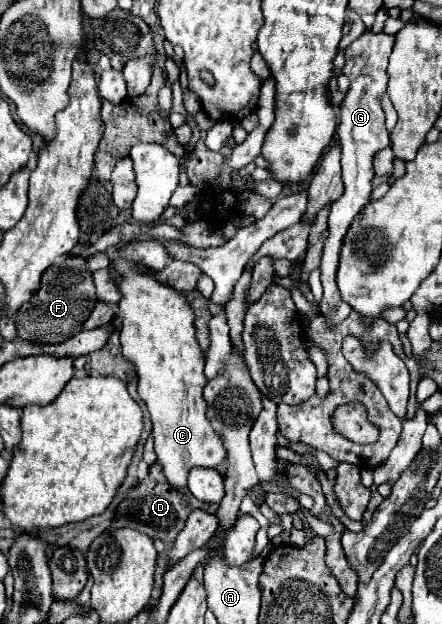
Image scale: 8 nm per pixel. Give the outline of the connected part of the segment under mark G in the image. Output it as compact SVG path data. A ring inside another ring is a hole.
M366 31L362 33L348 49L346 49L346 65L342 73L350 79L350 91L346 93L344 103L340 105L340 145L342 145L342 181L344 181L344 193L338 197L338 201L332 203L332 211L328 217L328 237L324 239L324 249L322 249L322 261L320 261L320 271L322 271L322 289L324 297L318 303L320 305L320 315L326 319L328 327L338 325L350 315L350 305L340 301L340 293L336 287L336 271L338 271L338 259L340 259L340 247L344 241L344 235L348 233L352 221L356 215L362 211L366 201L370 201L370 191L372 191L372 179L374 179L374 169L372 169L372 157L378 149L384 149L390 145L390 133L384 125L384 113L380 107L380 93L386 91L388 85L388 57L392 53L394 45L394 35L386 33L372 33Z

